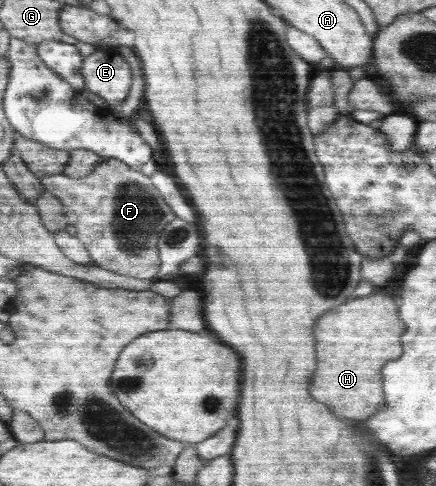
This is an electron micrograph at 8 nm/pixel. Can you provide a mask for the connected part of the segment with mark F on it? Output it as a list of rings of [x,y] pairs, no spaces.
[[[106,158],[99,161],[85,177],[72,178],[65,173],[58,173],[41,175],[40,178],[44,189],[60,198],[68,224],[76,227],[76,236],[83,242],[95,266],[135,279],[156,278],[160,266],[158,239],[165,226],[171,223],[176,215],[161,199],[159,191],[151,185],[149,176],[131,169],[122,161]]]

